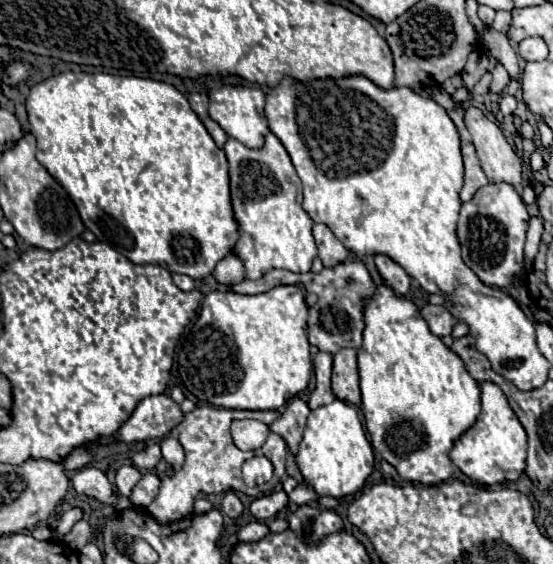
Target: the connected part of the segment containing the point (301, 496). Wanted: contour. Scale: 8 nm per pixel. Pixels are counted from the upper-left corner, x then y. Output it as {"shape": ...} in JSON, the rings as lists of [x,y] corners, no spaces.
{"shape":[[[299,485],[289,493],[289,503],[295,503],[295,505],[311,503],[311,501],[317,501],[317,499],[319,499],[319,495],[309,485]]]}

